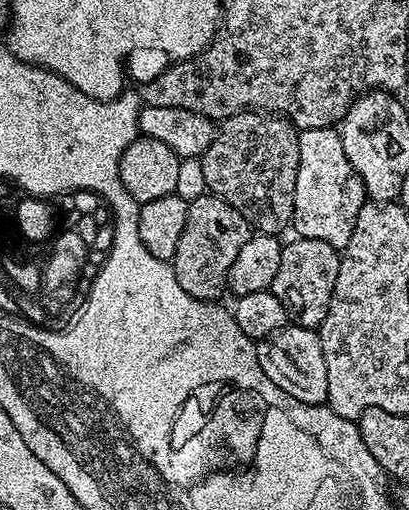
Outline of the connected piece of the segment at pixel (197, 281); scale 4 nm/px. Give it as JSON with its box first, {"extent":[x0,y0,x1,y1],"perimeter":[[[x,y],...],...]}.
{"extent":[173,195,253,302],"perimeter":[[[208,195],[190,202],[187,207],[185,231],[177,242],[173,268],[177,283],[189,291],[189,295],[203,301],[214,302],[227,289],[227,276],[234,260],[241,255],[241,247],[253,236],[251,224],[243,218],[241,211],[229,207],[225,199]]]}

